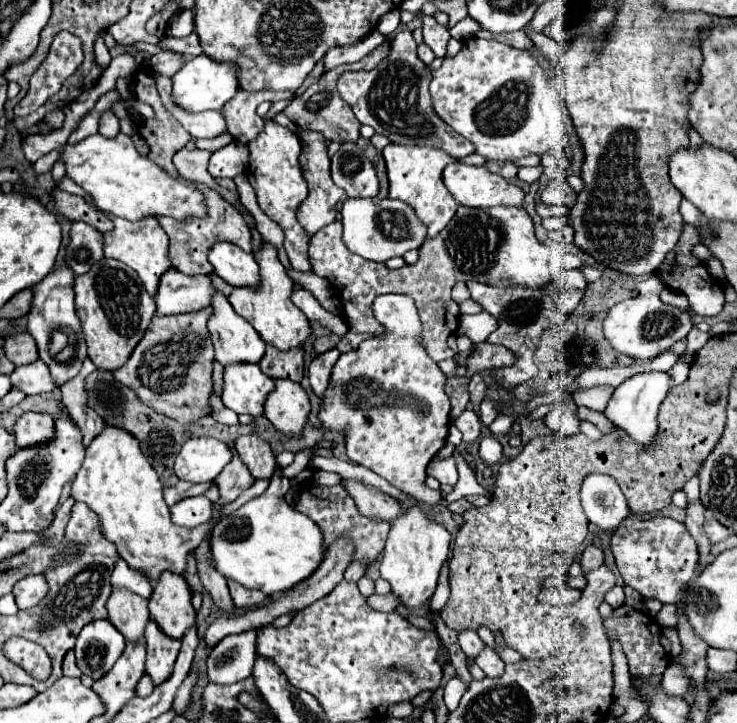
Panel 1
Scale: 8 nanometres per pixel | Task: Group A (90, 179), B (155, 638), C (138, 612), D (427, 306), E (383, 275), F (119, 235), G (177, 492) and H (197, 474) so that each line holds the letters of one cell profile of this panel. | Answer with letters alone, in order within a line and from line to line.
A
B
C
D E
F
G
H

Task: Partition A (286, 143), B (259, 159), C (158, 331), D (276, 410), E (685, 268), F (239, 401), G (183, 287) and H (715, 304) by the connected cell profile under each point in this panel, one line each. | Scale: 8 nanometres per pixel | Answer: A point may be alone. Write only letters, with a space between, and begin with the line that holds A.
A B
C
D
E H
F
G

